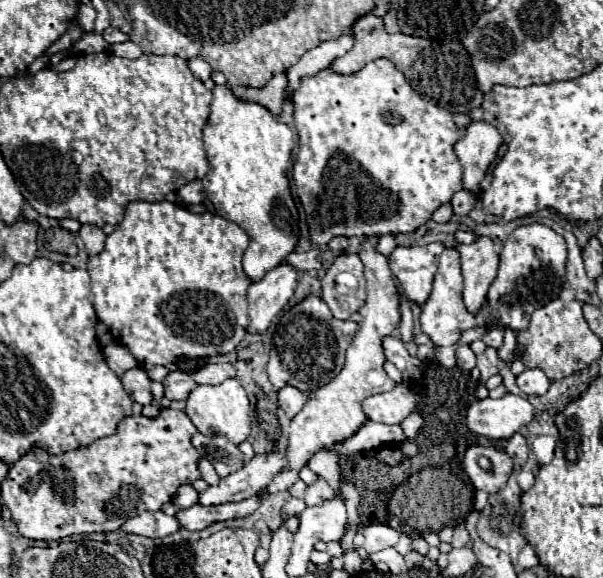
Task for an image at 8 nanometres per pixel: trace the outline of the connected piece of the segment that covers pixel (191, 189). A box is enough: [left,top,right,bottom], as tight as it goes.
[178,179,204,205]

